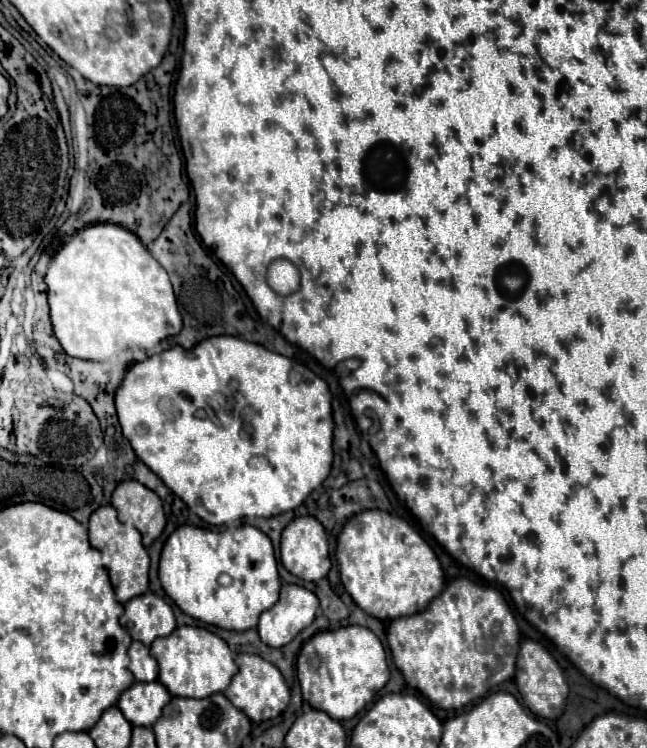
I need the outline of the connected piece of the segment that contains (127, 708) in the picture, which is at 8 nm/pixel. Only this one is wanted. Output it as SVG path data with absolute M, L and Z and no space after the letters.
M133 683L119 697L119 709L127 717L127 721L135 727L153 727L153 723L161 717L163 705L171 701L169 691L163 683Z

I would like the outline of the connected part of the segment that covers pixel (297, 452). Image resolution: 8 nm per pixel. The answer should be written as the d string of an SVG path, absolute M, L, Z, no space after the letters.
M215 337L215 339L203 341L201 345L197 345L191 351L185 351L183 347L173 347L159 355L153 355L147 361L135 363L129 367L121 387L115 393L115 405L117 405L117 415L119 415L123 435L131 443L137 457L155 475L159 475L161 481L177 497L181 497L181 501L189 509L193 509L199 519L203 519L209 525L217 525L217 527L231 525L235 521L249 519L249 517L275 517L285 511L291 511L291 509L299 507L305 501L305 497L325 481L325 477L329 475L331 465L333 465L333 427L335 427L335 423L333 423L333 413L331 413L331 401L333 401L333 395L331 395L327 383L321 377L313 375L307 367L303 367L279 353L267 351L261 345L255 345L255 343L237 339L237 337Z

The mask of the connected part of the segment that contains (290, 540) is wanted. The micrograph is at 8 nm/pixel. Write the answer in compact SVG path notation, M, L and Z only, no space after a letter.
M315 517L293 519L281 535L279 553L283 567L303 581L319 581L329 573L327 535Z

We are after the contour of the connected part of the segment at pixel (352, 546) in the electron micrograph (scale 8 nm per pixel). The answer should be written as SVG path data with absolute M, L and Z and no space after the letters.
M379 509L357 513L345 523L343 531L337 537L337 561L339 561L341 581L347 593L367 615L377 617L381 621L393 621L399 617L423 613L423 609L427 609L427 605L445 587L441 565L433 549L425 543L425 539L405 519L393 517L387 511L379 511Z

